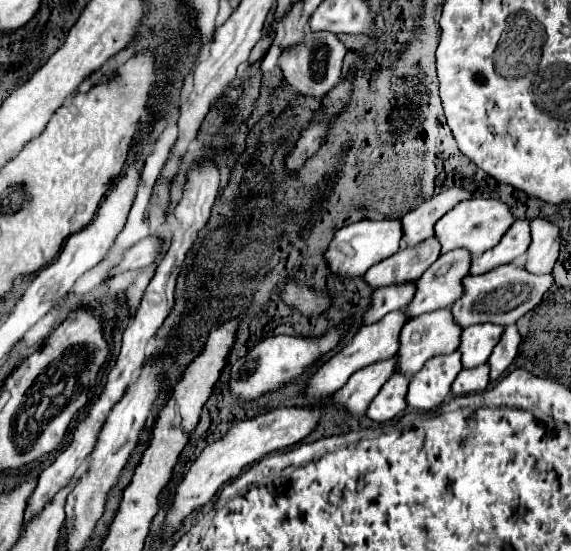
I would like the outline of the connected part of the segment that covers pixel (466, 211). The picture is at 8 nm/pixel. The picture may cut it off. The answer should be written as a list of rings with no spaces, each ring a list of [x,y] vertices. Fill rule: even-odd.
[[[467,199],[455,205],[449,213],[445,213],[437,225],[435,225],[435,235],[441,241],[441,253],[447,253],[451,249],[463,247],[469,249],[473,255],[481,255],[493,245],[501,241],[501,237],[507,233],[509,225],[513,225],[515,215],[511,213],[509,205],[503,203],[501,199]]]

